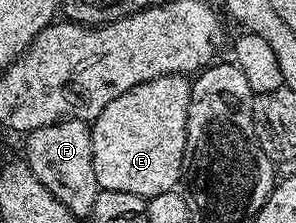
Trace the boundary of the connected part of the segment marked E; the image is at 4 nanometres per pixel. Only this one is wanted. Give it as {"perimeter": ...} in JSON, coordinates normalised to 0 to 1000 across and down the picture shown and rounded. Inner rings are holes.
{"perimeter":[[[608,327],[541,336],[527,354],[500,354],[500,372],[473,372],[419,408],[419,426],[378,444],[378,462],[338,498],[304,587],[311,731],[334,848],[419,857],[432,874],[473,874],[503,892],[578,861],[598,834],[588,825],[618,807],[645,377],[645,350]]]}

